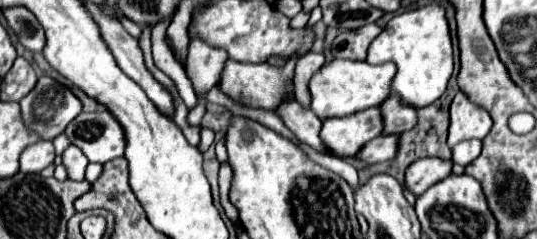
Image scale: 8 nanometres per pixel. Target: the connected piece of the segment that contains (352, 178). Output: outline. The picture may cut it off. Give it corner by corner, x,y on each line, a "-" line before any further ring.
301,145
301,149
313,159
313,161
317,161
319,165
325,165
327,169
331,169
331,171
335,171
339,177
343,177
353,189
355,187
359,187
359,175
357,175
357,171
349,165
349,163
345,163
345,161
339,161
339,159
335,159
335,157
329,157
329,155
323,155
323,153
317,153
315,149
309,149
309,145

